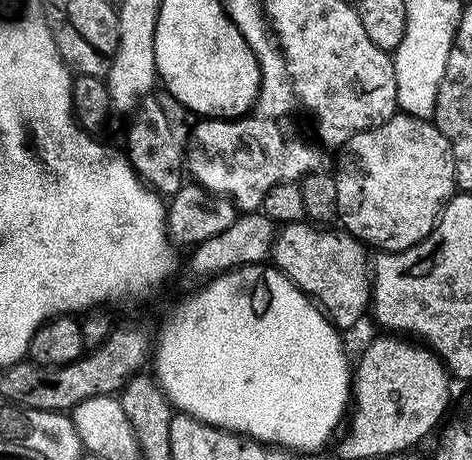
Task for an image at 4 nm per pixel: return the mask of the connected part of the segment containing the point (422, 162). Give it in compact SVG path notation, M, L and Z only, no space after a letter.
M400 110L389 121L357 129L337 149L329 164L325 211L335 218L333 226L368 256L382 251L398 252L423 234L431 216L451 190L451 162L442 130L432 120Z

